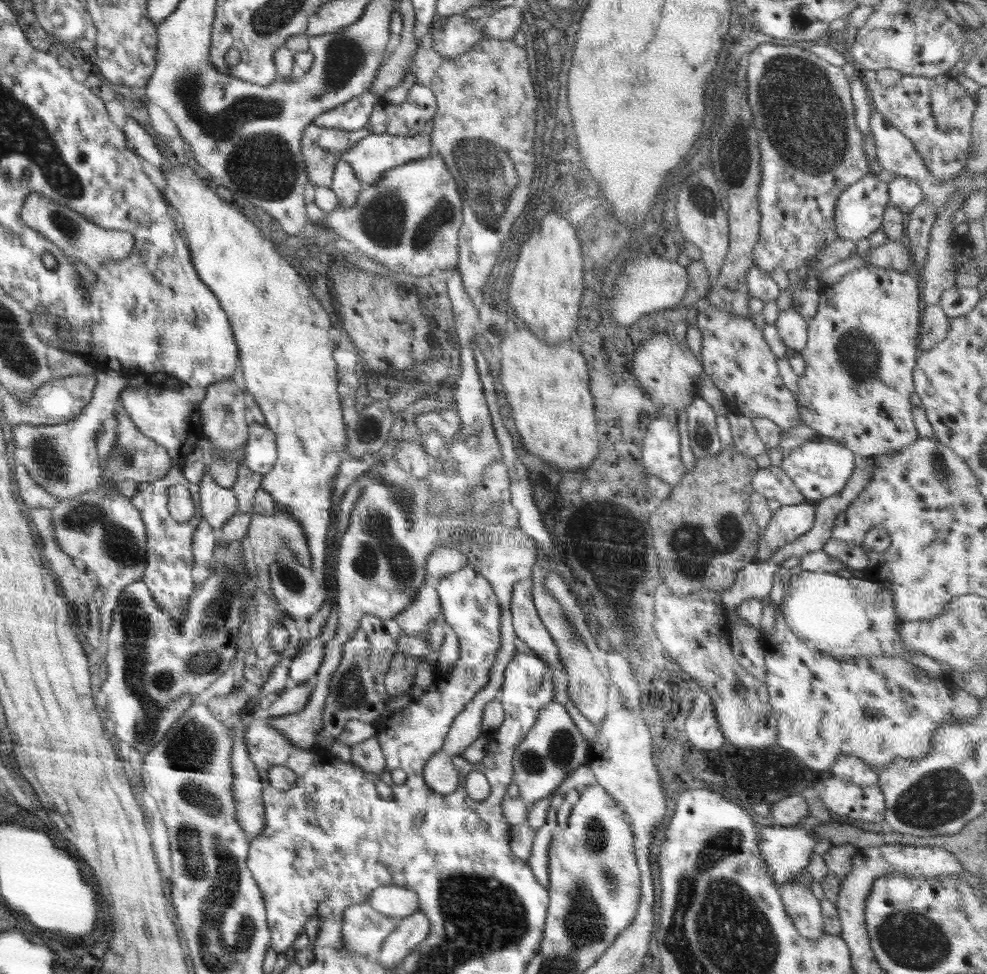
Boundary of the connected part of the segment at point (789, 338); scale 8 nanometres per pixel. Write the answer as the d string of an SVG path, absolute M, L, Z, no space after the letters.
M792 308L779 311L774 324L791 353L800 353L807 343L808 328L807 322L800 314Z

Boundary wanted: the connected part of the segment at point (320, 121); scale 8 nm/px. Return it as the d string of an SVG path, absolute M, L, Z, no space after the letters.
M369 90L360 96L351 98L339 107L323 112L313 120L313 124L322 128L353 131L368 124L374 105L381 98Z

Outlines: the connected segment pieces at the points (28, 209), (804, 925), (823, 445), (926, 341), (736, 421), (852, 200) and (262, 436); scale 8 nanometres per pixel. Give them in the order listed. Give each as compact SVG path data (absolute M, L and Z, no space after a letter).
M32 192L28 195L22 208L24 224L43 233L48 240L62 249L71 260L82 262L96 274L103 265L114 264L115 261L126 259L132 250L132 234L128 231L117 231L102 228L94 224L79 212L51 201L48 197Z
M805 878L790 880L778 887L787 916L803 937L815 941L824 934L820 902Z
M818 437L792 450L784 456L780 468L793 480L805 496L806 502L814 505L822 499L835 496L849 481L859 457L835 439Z
M932 305L921 309L919 327L919 353L934 348L948 334L951 318L940 308Z
M728 412L726 418L730 423L734 448L738 452L750 458L769 452L768 446L757 436L752 419L732 412Z
M867 175L857 180L837 198L833 224L840 239L858 242L881 228L884 215L888 212L889 186L878 180L876 175Z
M249 422L243 465L258 474L270 472L277 459L275 435L264 425Z

